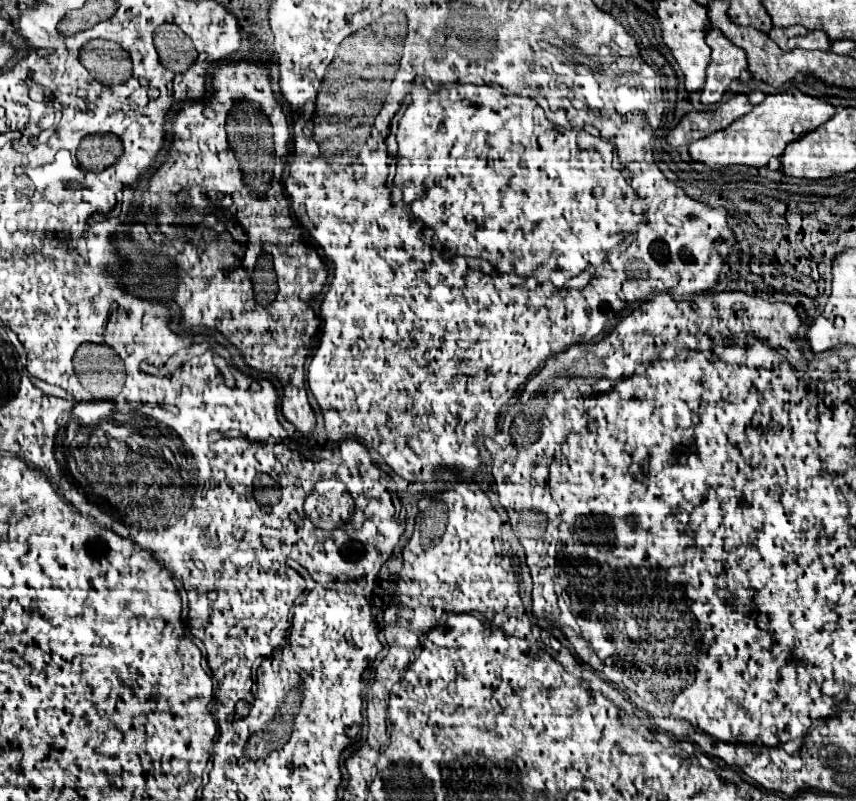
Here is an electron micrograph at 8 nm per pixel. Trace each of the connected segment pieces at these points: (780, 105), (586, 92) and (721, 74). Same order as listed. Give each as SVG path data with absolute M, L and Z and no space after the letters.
M791 87L783 93L771 93L763 103L755 105L751 113L739 117L735 125L713 133L711 137L701 137L689 145L689 153L695 161L707 163L711 169L723 169L727 165L753 165L763 167L771 157L783 153L787 143L803 137L805 133L817 129L835 115L837 107L827 103L823 97L813 97Z
M596 73L576 75L572 85L575 95L585 98L585 109L593 114L594 110L601 110L604 102L601 100L596 80Z
M711 29L707 33L707 45L713 53L711 65L707 67L707 83L701 91L701 103L711 105L721 99L729 87L729 81L739 77L741 69L747 67L747 57L745 51L727 41L719 29Z

